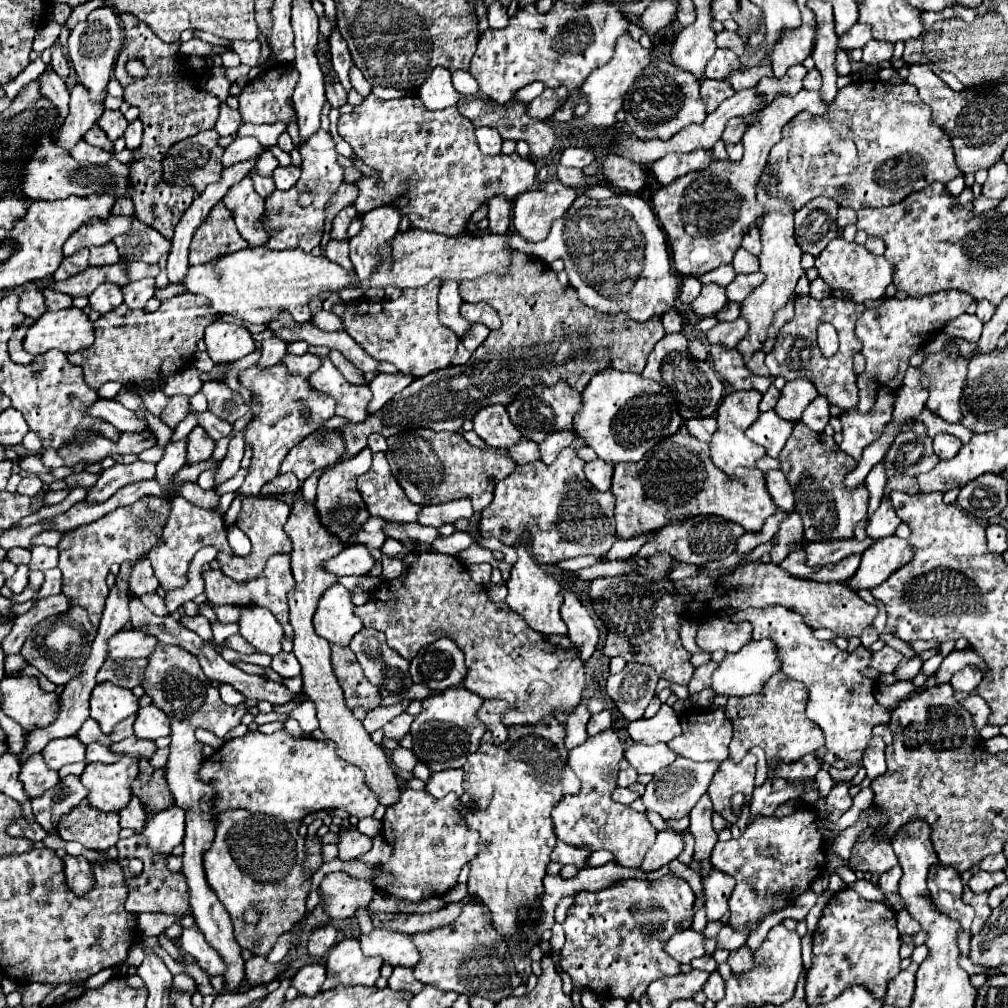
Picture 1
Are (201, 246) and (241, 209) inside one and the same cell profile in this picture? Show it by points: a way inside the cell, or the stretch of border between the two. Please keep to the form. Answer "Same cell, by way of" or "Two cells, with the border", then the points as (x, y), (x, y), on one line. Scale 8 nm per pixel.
Two cells, with the border (219, 203), (222, 203), (232, 213), (232, 218), (235, 220), (238, 232), (248, 242), (249, 247)

